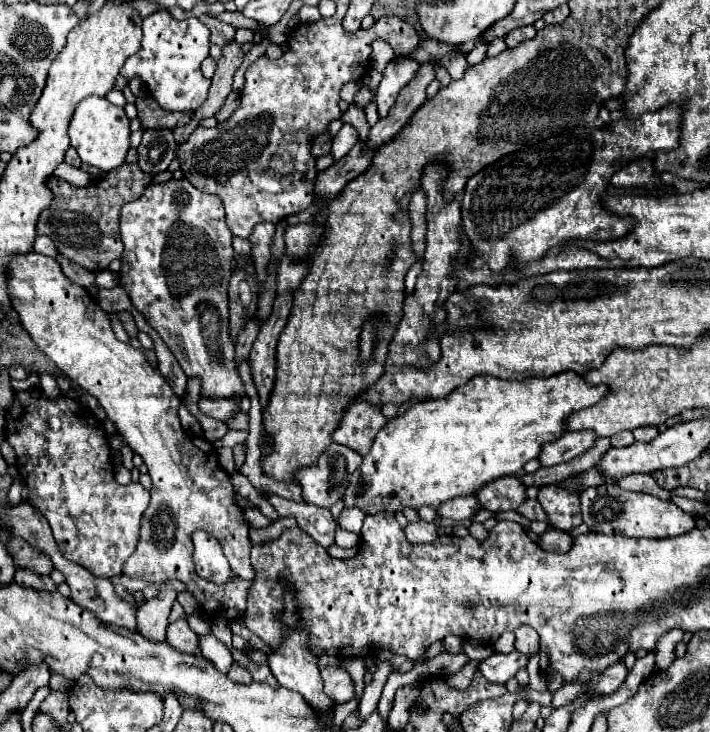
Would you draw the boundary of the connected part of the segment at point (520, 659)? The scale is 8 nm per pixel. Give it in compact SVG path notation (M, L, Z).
M509 652L509 654L491 654L489 658L481 660L477 666L477 672L481 672L489 682L493 684L505 684L509 678L517 674L519 668L527 666L527 656L521 652Z

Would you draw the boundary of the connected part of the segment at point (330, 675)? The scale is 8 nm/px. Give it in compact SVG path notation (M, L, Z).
M325 666L321 670L325 694L335 700L335 704L343 704L355 698L355 684L349 672L341 666Z

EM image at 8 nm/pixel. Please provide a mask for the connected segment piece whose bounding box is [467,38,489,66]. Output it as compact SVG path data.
M483 38L477 42L477 46L467 54L467 62L469 62L469 66L479 64L479 62L487 56L487 46L489 46L489 44L487 44L487 40L483 40Z

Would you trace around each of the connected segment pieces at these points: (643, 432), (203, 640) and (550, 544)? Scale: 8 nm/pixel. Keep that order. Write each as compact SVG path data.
M643 426L643 428L635 428L633 436L637 442L651 442L657 436L657 428L655 426Z
M207 634L207 636L199 636L199 650L201 650L201 656L207 658L209 662L215 664L215 668L219 672L227 672L233 664L233 654L231 650L221 642L217 640L213 634Z
M549 528L539 540L541 548L545 548L547 552L557 552L557 554L567 552L571 548L571 544L573 544L573 538L567 532L561 532L557 528Z

